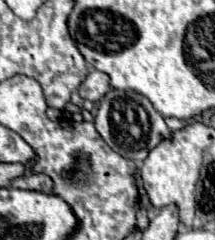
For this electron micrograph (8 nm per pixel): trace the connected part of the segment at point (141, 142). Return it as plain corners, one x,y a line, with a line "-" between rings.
110,90
98,104
98,114
94,118
94,126
104,142
120,156
130,160
144,160
148,152
162,140
170,136
164,118
152,106
152,102
138,94
138,92
124,92
124,90

